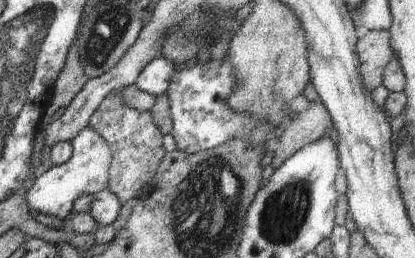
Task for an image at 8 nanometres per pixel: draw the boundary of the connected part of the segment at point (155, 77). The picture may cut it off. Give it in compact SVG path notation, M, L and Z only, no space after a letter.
M161 55L152 59L134 83L141 91L146 91L155 97L165 94L170 86L171 78L177 67L174 63Z

